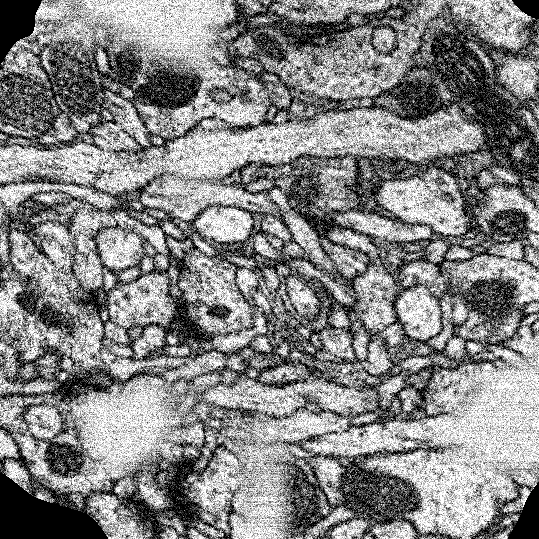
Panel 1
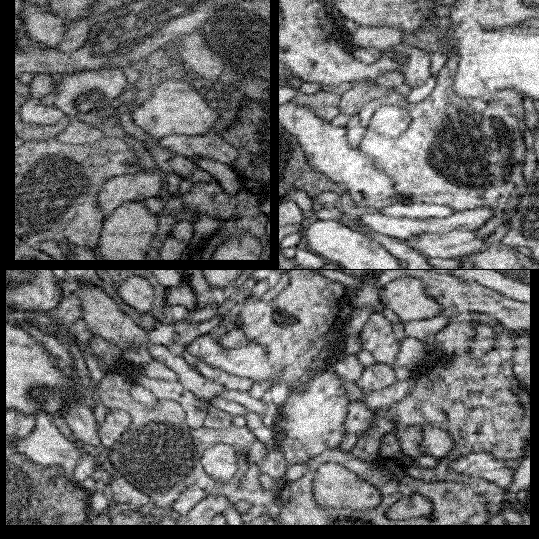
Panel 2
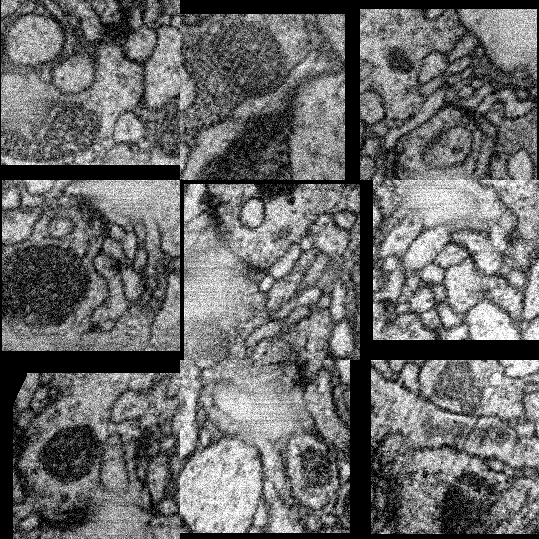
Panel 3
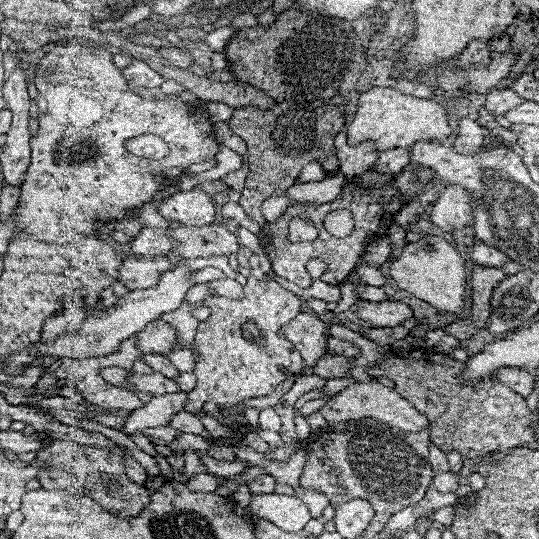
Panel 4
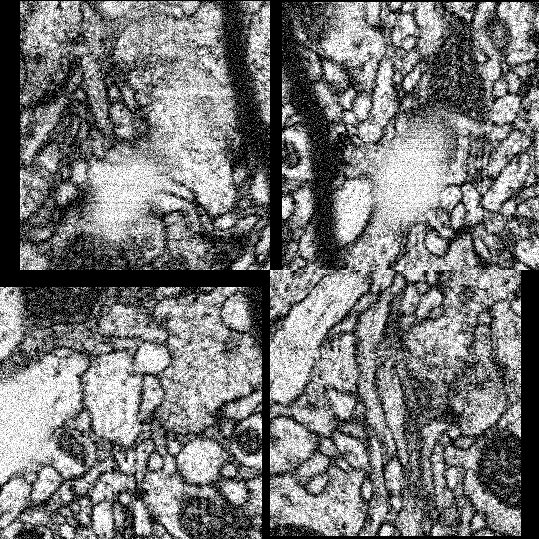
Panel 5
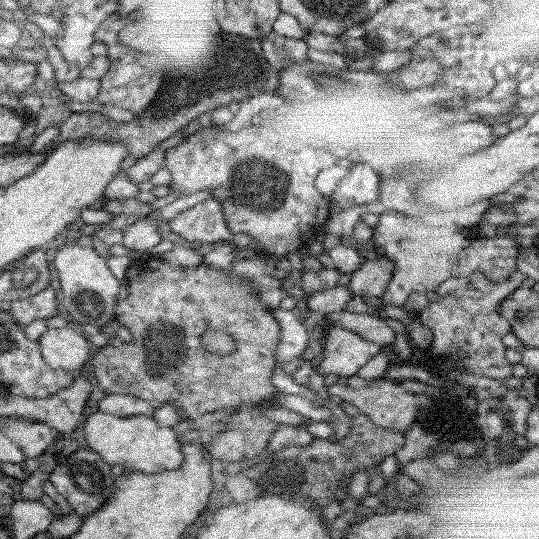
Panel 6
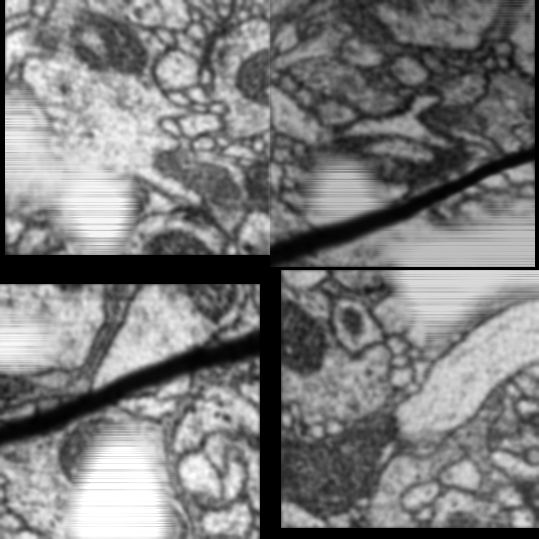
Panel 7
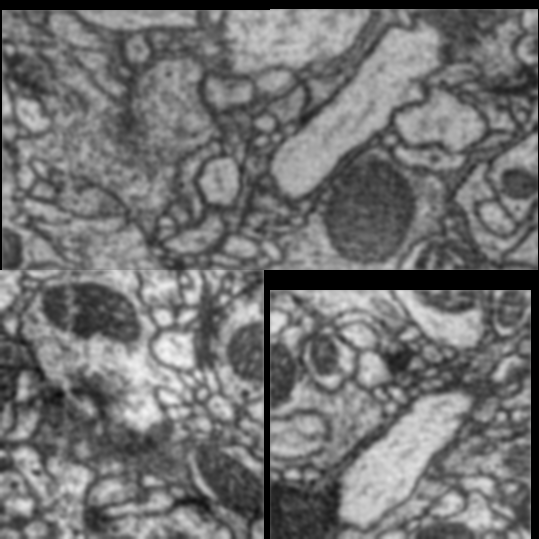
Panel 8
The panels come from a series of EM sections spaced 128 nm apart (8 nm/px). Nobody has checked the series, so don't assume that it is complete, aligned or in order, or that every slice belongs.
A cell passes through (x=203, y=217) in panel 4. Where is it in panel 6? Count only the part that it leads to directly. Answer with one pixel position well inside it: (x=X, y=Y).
(x=344, y=354)

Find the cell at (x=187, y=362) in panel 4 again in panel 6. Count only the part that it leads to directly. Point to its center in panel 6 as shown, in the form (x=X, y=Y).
(x=327, y=179)

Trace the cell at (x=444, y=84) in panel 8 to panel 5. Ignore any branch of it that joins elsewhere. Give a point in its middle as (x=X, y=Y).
(x=13, y=499)

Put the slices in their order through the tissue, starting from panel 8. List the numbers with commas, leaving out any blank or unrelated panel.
8, 7, 6, 5, 4, 3, 2, 1

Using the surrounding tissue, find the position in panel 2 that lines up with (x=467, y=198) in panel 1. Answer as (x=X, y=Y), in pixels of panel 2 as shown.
(x=150, y=97)

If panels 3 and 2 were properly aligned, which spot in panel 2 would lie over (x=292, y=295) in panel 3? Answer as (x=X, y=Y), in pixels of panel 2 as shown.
(x=353, y=84)

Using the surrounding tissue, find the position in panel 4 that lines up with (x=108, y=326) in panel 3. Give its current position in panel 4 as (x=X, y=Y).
(x=391, y=388)

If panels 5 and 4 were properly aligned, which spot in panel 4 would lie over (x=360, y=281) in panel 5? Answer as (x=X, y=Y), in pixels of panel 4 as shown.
(x=3, y=384)

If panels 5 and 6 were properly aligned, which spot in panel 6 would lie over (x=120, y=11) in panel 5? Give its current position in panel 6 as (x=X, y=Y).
(x=527, y=457)

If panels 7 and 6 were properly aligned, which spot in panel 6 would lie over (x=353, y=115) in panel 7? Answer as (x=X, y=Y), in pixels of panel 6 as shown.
(x=466, y=425)

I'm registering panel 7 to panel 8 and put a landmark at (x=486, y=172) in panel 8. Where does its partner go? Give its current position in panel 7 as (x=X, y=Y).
(x=200, y=418)

